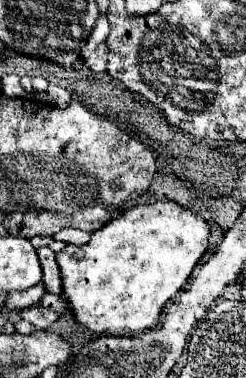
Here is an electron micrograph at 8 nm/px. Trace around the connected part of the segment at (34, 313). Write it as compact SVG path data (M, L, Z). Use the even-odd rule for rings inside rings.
M33 304L33 306L21 310L21 318L27 320L27 322L31 322L37 330L47 330L53 322L57 322L59 316L53 310L49 310L49 308Z

